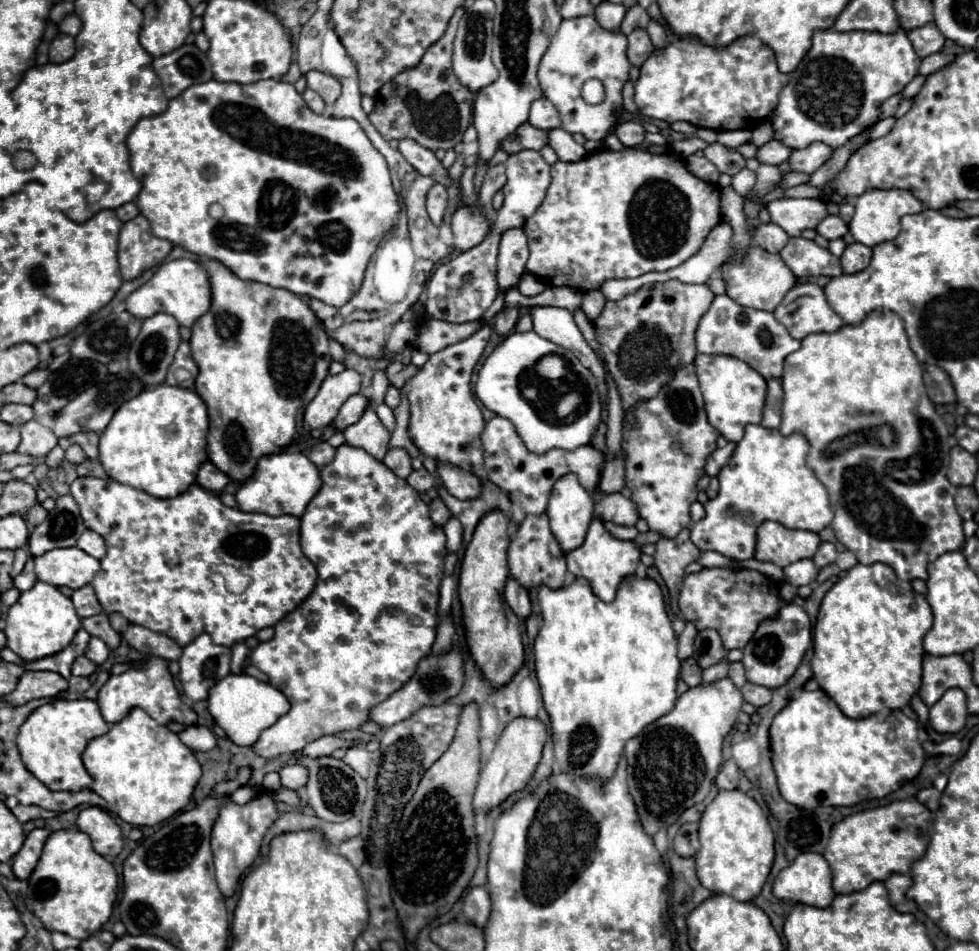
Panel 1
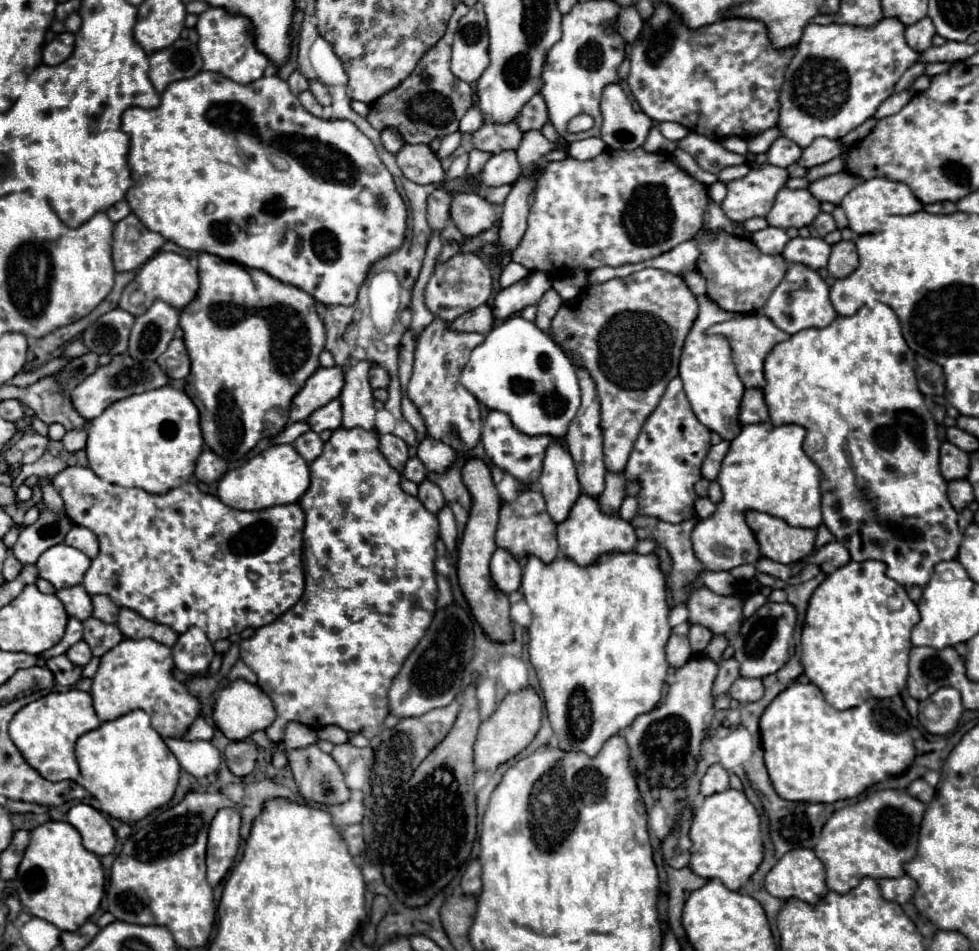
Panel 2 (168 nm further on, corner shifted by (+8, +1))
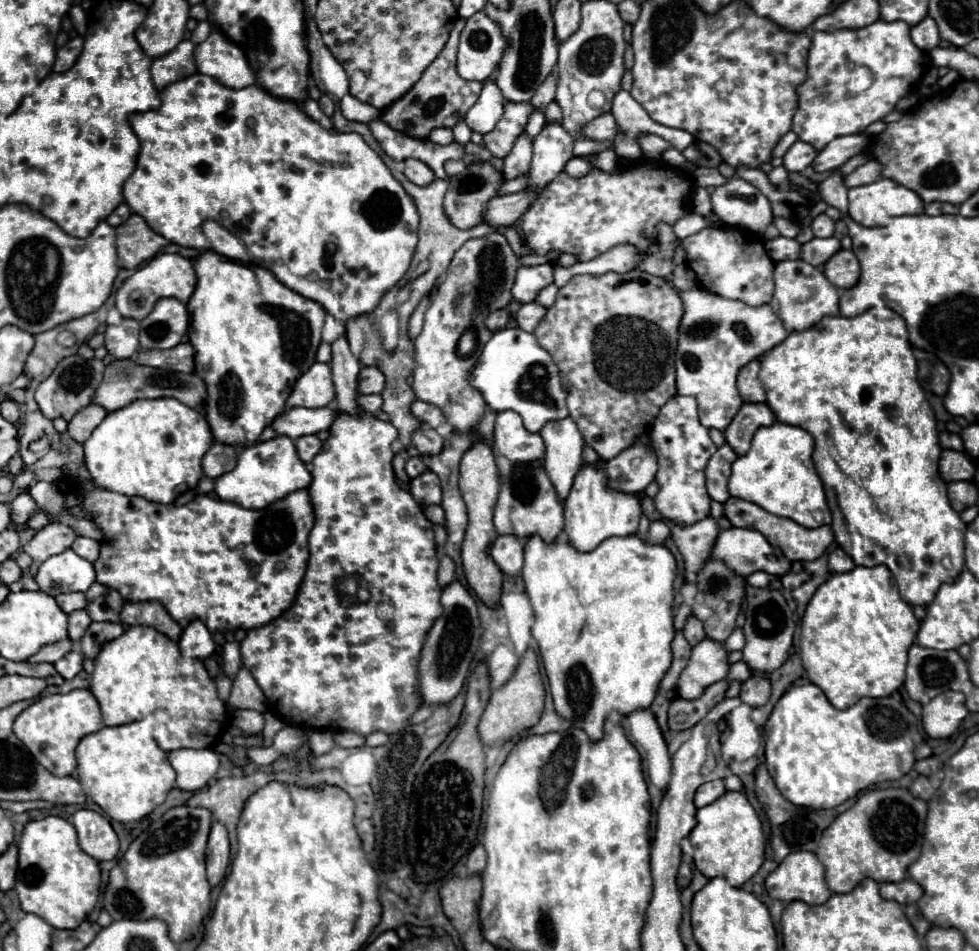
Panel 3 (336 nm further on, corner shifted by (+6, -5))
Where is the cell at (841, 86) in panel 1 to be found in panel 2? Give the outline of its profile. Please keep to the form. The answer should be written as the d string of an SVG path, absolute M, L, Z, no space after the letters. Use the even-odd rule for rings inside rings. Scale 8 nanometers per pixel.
M882 18L876 26L844 26L844 24L808 24L796 46L796 54L786 68L786 82L780 92L780 120L778 128L782 136L794 140L800 148L812 144L812 140L826 136L832 140L844 138L850 130L872 118L878 106L894 92L892 86L900 76L916 64L918 52L912 50L904 38L904 24L898 18Z

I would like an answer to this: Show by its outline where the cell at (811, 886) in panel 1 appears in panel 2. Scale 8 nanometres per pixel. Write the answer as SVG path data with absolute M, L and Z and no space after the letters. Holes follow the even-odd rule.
M796 848L784 854L778 864L766 874L766 890L782 900L800 898L816 904L826 892L826 870L810 848Z

